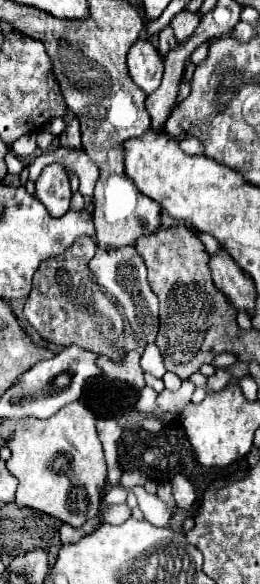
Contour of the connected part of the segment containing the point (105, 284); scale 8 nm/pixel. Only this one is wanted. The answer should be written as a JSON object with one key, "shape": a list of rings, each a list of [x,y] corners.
{"shape":[[[124,246],[120,250],[96,250],[96,256],[90,260],[90,270],[94,272],[98,284],[102,286],[102,290],[106,294],[110,294],[112,298],[116,298],[116,302],[122,306],[124,316],[128,318],[128,322],[138,330],[138,338],[148,342],[154,342],[156,334],[158,334],[158,298],[152,292],[152,288],[148,286],[146,280],[146,264],[144,260],[138,256],[138,252],[134,250],[134,246]]]}

